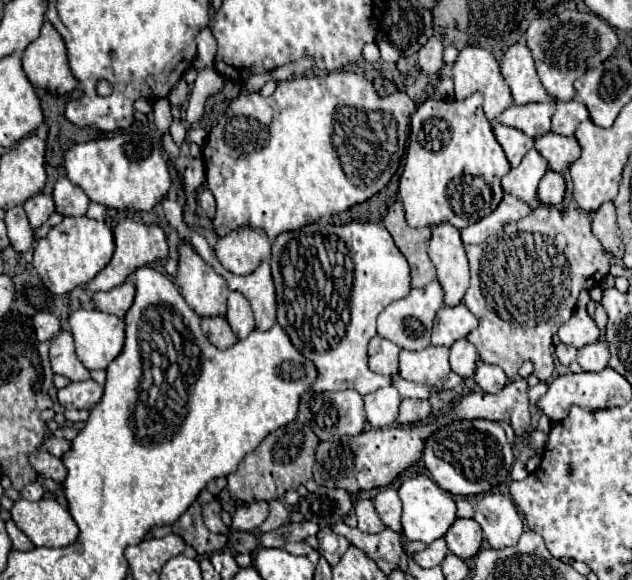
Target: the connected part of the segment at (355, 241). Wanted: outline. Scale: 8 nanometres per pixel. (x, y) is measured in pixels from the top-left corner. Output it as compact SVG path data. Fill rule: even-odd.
M317 223L313 225L307 225L303 229L297 229L297 231L287 231L287 233L281 233L275 243L273 243L273 253L271 253L271 273L273 273L273 283L275 283L275 291L277 291L277 323L285 329L285 333L289 335L291 343L295 345L295 349L311 359L317 367L317 379L315 383L311 385L313 391L341 391L341 389L353 389L357 391L359 395L367 395L367 393L373 393L377 391L379 387L383 385L391 385L392 377L384 377L383 375L377 375L373 371L369 371L367 367L367 343L373 335L377 335L377 329L375 329L375 321L377 321L377 315L393 301L397 299L403 299L411 287L409 287L409 263L407 259L401 255L401 251L397 249L397 245L393 243L389 231L379 225L379 223L347 223L347 225L327 225L327 227L321 227ZM349 265L353 265L353 287L351 287L351 301L349 301Z

